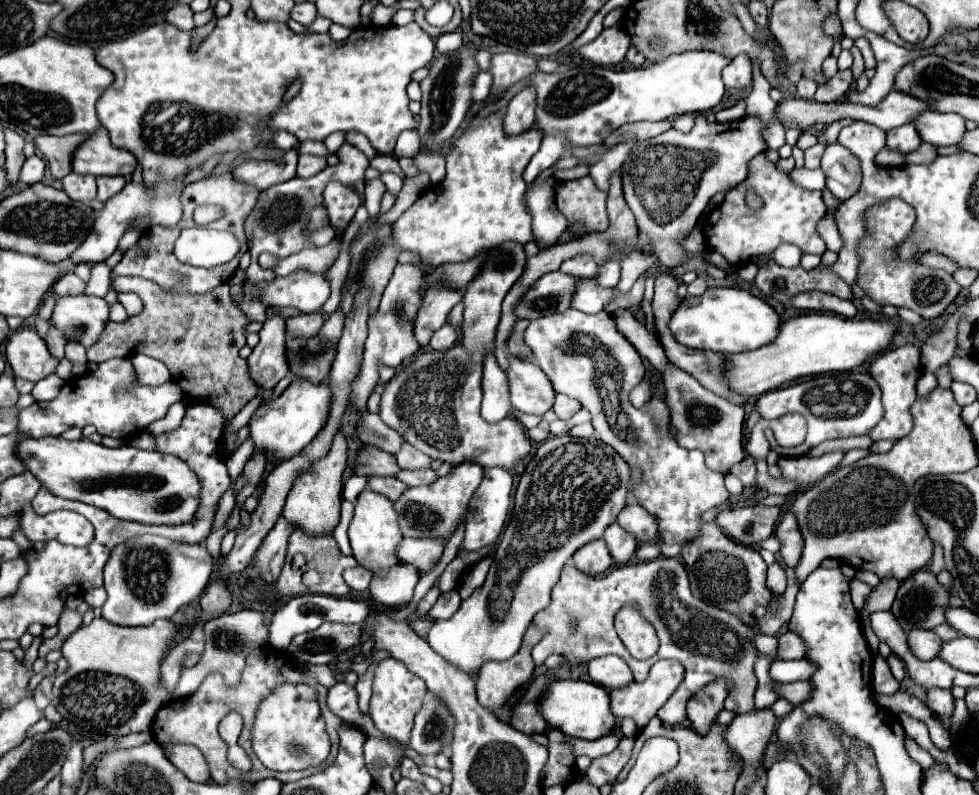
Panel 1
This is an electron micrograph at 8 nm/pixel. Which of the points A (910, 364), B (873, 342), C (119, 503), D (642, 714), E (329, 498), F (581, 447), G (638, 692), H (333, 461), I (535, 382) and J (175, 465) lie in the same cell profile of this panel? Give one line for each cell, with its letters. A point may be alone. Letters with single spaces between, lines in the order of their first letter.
A
B
C J
D G
E H
F
I

